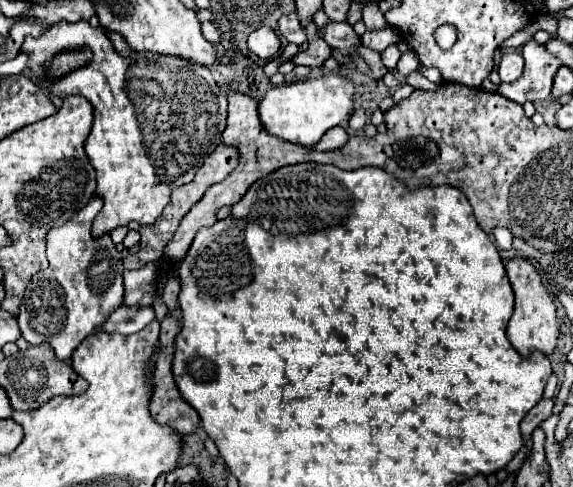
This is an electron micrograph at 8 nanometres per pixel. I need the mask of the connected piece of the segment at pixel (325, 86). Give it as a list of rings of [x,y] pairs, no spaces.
[[[330,71],[316,79],[278,85],[264,95],[264,99],[258,105],[258,113],[262,125],[272,135],[296,145],[310,147],[328,129],[350,119],[350,115],[354,113],[354,83],[338,71]]]

